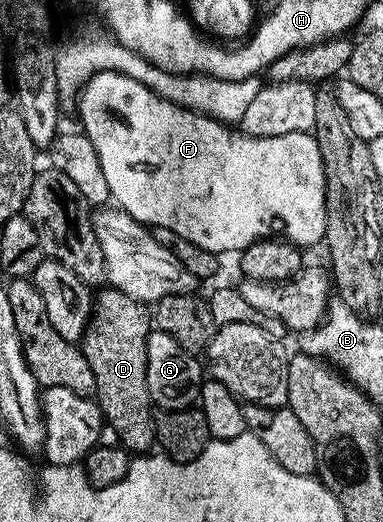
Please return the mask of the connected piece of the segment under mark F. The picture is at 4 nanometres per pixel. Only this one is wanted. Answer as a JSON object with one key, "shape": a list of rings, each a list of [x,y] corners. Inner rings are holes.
{"shape":[[[100,71],[91,75],[78,92],[80,99],[80,123],[83,134],[92,142],[94,153],[98,153],[98,161],[102,165],[102,177],[106,177],[106,185],[111,202],[125,211],[131,219],[137,219],[149,229],[161,227],[178,233],[178,237],[186,237],[186,241],[194,241],[202,249],[210,249],[217,253],[233,251],[239,253],[259,239],[283,237],[287,242],[301,249],[312,247],[324,239],[324,228],[328,225],[326,217],[326,177],[322,165],[322,153],[318,153],[318,141],[315,134],[307,131],[282,133],[282,137],[254,137],[246,135],[239,129],[233,129],[227,123],[219,123],[205,115],[194,113],[185,107],[166,101],[158,93],[154,93],[146,85],[134,81],[134,77],[126,77],[121,71]]]}

